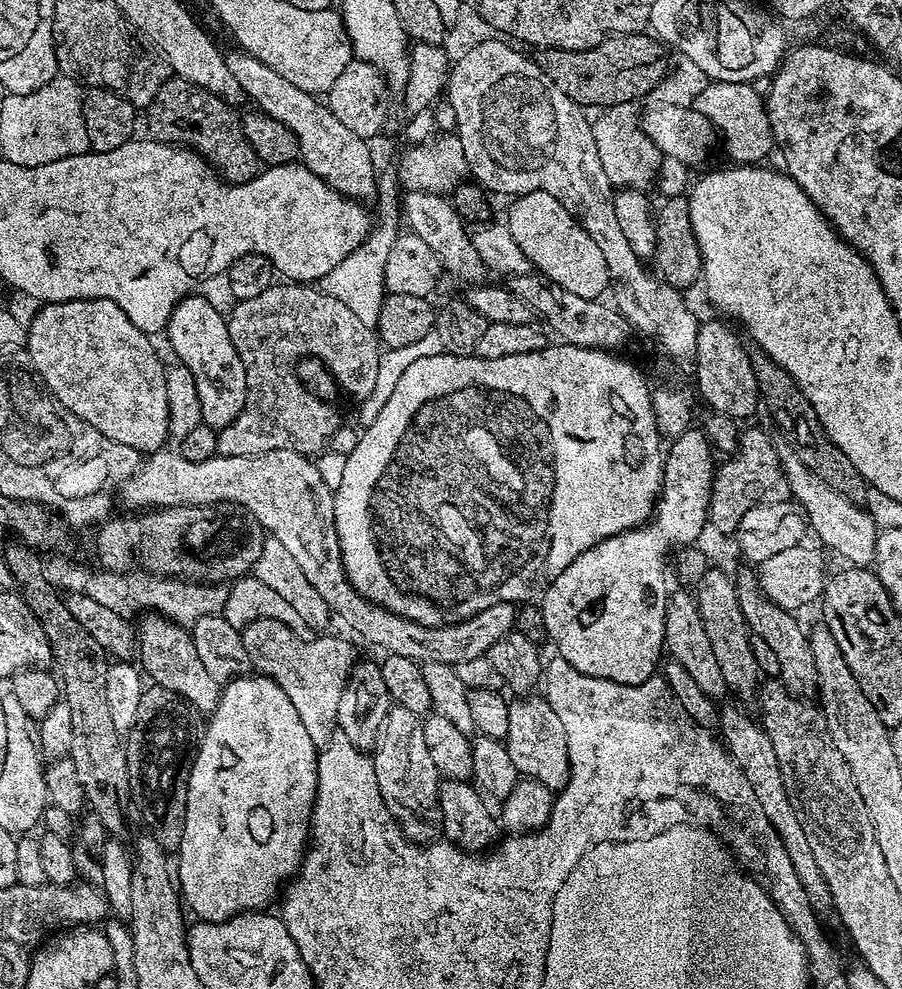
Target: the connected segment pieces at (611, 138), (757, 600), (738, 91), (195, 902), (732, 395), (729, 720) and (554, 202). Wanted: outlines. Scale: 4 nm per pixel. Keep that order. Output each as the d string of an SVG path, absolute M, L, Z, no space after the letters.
M619 104L613 108L603 109L597 120L591 121L594 134L594 146L598 146L598 158L602 162L602 170L606 170L606 178L617 189L647 189L659 174L660 151L654 142L645 134L638 123L635 107L632 104Z
M743 566L734 572L736 581L736 593L738 594L738 606L742 610L744 620L748 624L751 635L763 638L774 650L778 657L780 667L779 681L790 695L797 698L812 698L817 695L816 663L814 656L810 654L808 645L808 632L789 609L783 608L766 598L766 594L760 589L760 583L755 571L751 567Z
M709 81L705 90L698 94L692 108L698 110L720 131L729 156L738 164L761 163L776 146L773 128L770 126L767 103L763 95L751 83Z
M245 674L237 676L223 685L220 693L220 702L216 711L211 713L208 729L204 732L204 741L200 748L195 749L188 789L186 790L186 826L182 830L182 842L178 849L180 862L179 891L182 900L192 912L204 922L221 922L238 916L249 910L267 909L267 904L272 899L281 895L286 882L291 881L299 873L300 865L304 862L306 845L310 840L310 829L312 827L312 808L316 804L316 787L318 786L318 770L316 762L318 759L318 746L306 734L306 726L302 726L302 718L298 718L298 710L286 698L286 690L278 686L269 676L259 674Z
M719 319L703 321L696 339L696 388L703 403L731 420L743 422L761 407L758 378L754 378L754 366L750 366L745 341L735 336Z
M728 704L719 709L719 739L731 757L737 770L745 776L746 782L753 788L762 812L766 814L770 825L777 832L782 845L790 856L791 865L798 874L798 882L802 882L806 898L816 914L833 911L830 886L826 886L826 878L822 878L822 870L818 870L818 862L814 862L814 853L810 850L810 842L806 842L806 830L802 830L802 822L798 822L798 814L794 814L794 806L790 806L790 798L786 794L786 786L782 786L782 770L778 770L778 757L774 754L774 745L765 734L763 727L755 719L752 720L740 708Z
M531 192L525 196L515 197L511 201L512 209L508 212L506 223L510 234L514 234L514 242L522 246L522 254L532 263L533 269L538 270L539 275L550 278L558 282L566 290L571 290L573 294L579 294L581 298L591 300L603 297L609 287L608 271L606 262L602 259L602 254L595 244L594 238L586 234L586 230L579 226L574 226L572 215L558 202L558 198L550 198L550 194L545 192Z

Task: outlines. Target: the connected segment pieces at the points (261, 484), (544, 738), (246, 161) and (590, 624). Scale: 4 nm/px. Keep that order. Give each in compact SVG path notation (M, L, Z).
M161 450L151 453L136 469L135 474L119 489L119 497L121 495L124 498L130 510L180 508L184 504L201 506L237 504L242 506L250 514L254 514L254 518L258 518L258 522L271 539L282 542L282 546L286 546L286 551L298 562L302 574L306 574L306 582L310 582L310 586L314 586L314 590L322 594L322 602L326 602L329 613L336 615L337 612L366 643L381 648L381 653L410 658L421 666L430 662L442 662L455 666L462 662L470 662L471 659L479 656L487 656L494 642L498 642L515 629L518 611L516 604L490 606L476 616L463 620L461 624L448 624L444 628L427 628L362 598L362 594L358 594L348 580L344 563L340 557L340 543L334 518L336 497L330 486L322 480L315 463L309 457L298 454L294 450L266 450L266 454L254 454L253 456L215 455L206 458L206 462L186 462L186 458L182 458L179 451L168 451Z
M528 694L509 703L508 717L510 726L506 729L506 743L510 762L514 762L517 773L521 777L537 780L547 788L563 789L568 782L568 747L566 729L562 727L558 714L554 714L554 706L550 706L543 695Z
M169 78L162 90L154 94L154 102L148 104L146 115L147 135L151 139L192 149L229 184L244 184L260 175L262 165L250 142L246 142L241 113L222 98L210 94L210 90L202 90L202 86L194 86L179 78Z
M693 426L687 432L683 432L681 436L675 437L671 441L672 449L667 449L664 457L664 483L662 491L654 505L654 515L647 522L638 528L632 528L629 532L623 532L617 536L603 540L595 544L590 550L586 550L582 554L578 554L578 558L574 558L574 562L570 562L570 566L566 566L566 570L562 570L562 574L558 574L558 578L554 578L551 584L544 589L542 599L539 601L541 610L546 618L546 630L548 631L548 640L550 644L556 647L555 651L558 655L570 662L570 666L574 666L574 670L578 670L582 674L586 674L590 678L602 678L610 682L618 682L619 684L641 684L647 680L653 679L657 675L658 665L661 663L664 647L664 618L668 598L670 595L670 587L664 581L664 559L668 556L672 544L684 544L683 546L692 546L697 543L696 539L704 532L704 524L709 523L708 503L712 497L712 477L714 475L714 463L712 464L712 456L714 457L714 449L705 438L699 427Z

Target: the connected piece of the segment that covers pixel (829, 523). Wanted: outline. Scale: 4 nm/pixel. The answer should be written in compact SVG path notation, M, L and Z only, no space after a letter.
M780 442L775 447L781 468L785 472L786 482L789 483L791 499L804 513L811 535L813 532L821 540L819 543L829 553L831 553L830 551L837 552L842 559L848 560L844 562L849 565L871 565L876 559L876 538L878 535L878 529L871 514L861 505L842 498L842 494L836 493L835 490L830 490L830 486L826 486L826 482L822 482L822 478L814 478L814 474L810 474L810 470L806 470L806 466L802 466L798 454L794 454L794 450L790 450L788 444Z

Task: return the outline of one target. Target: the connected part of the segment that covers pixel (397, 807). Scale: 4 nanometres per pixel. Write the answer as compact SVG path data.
M393 706L380 732L380 740L371 753L374 774L382 802L386 802L386 810L390 810L404 835L412 843L421 846L433 843L441 835L444 826L440 813L442 777L426 751L423 729L424 721L421 717L405 708Z

